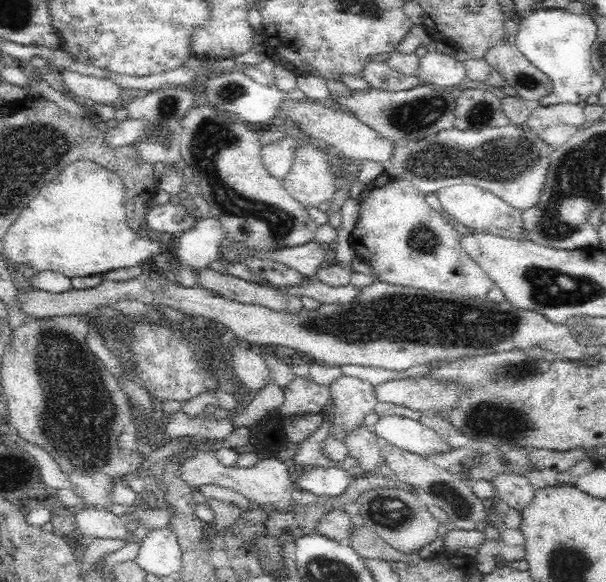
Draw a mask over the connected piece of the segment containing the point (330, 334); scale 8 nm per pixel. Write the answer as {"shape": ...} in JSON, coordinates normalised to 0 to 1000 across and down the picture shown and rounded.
{"shape":[[[246,464],[215,483],[168,483],[158,493],[137,498],[117,495],[94,505],[69,498],[31,502],[35,529],[53,546],[117,538],[140,545],[162,541],[168,526],[185,527],[203,514],[223,514],[248,527],[282,526],[310,543],[328,543],[342,557],[368,555],[396,584],[482,598],[543,629],[594,627],[660,639],[710,620],[789,613],[848,600],[871,607],[883,596],[941,620],[972,613],[970,596],[950,588],[936,557],[914,557],[893,538],[858,531],[838,515],[815,521],[802,512],[751,509],[627,483],[591,498],[587,510],[574,521],[528,521],[521,531],[498,527],[485,538],[389,521],[355,507],[327,486],[305,495],[281,474]]]}

